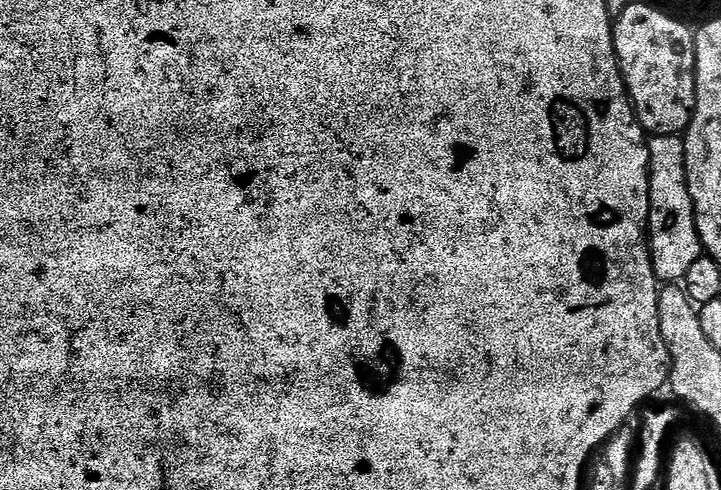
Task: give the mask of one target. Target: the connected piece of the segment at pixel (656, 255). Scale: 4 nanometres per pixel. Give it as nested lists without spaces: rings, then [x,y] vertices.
[[[683,135],[648,136],[648,251],[652,253],[652,269],[660,282],[683,281],[686,270],[702,254],[700,235],[696,229],[694,202],[690,198],[690,186],[686,182],[686,146]]]

